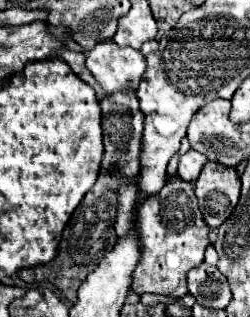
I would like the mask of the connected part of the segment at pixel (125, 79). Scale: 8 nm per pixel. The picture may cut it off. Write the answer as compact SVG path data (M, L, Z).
M109 40L109 44L97 44L85 58L87 70L107 96L137 90L145 72L145 56L139 50L123 50L113 44L113 40Z

